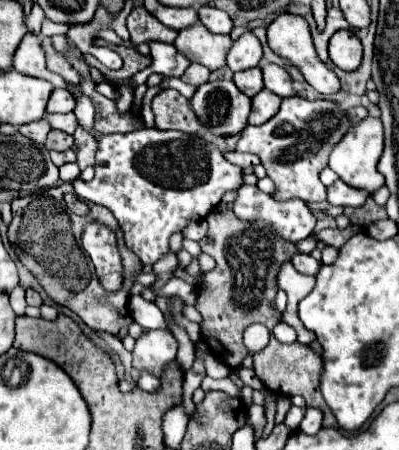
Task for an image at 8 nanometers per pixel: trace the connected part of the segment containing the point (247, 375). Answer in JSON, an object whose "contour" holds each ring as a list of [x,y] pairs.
{"contour":[[[238,368],[236,372],[238,372],[240,380],[244,382],[244,386],[250,386],[252,390],[262,390],[262,388],[264,388],[252,370],[248,370],[248,368]]]}

